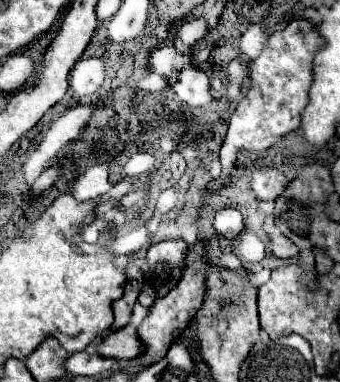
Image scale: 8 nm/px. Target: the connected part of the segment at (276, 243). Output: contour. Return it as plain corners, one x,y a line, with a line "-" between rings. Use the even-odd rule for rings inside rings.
285,236
273,238
271,240
271,250
277,258
295,258
297,256
297,246
293,242
289,242

